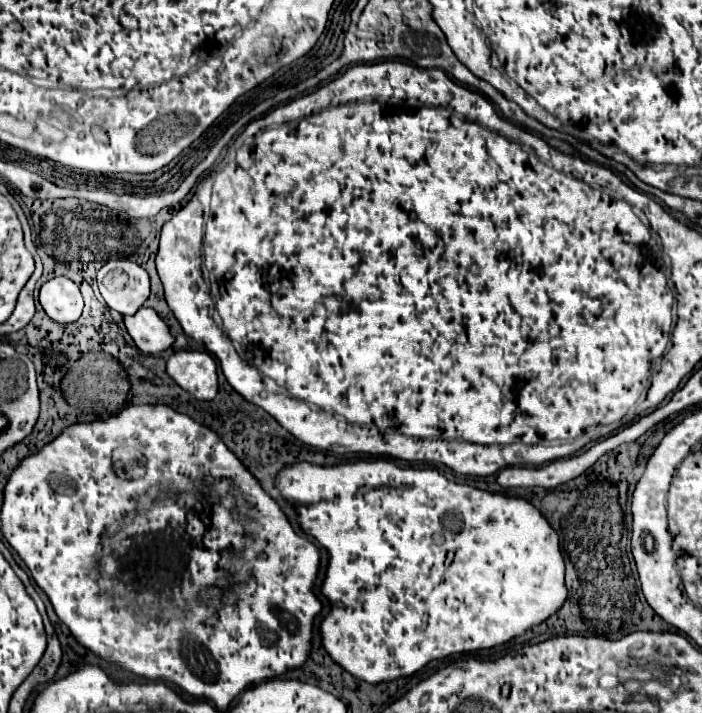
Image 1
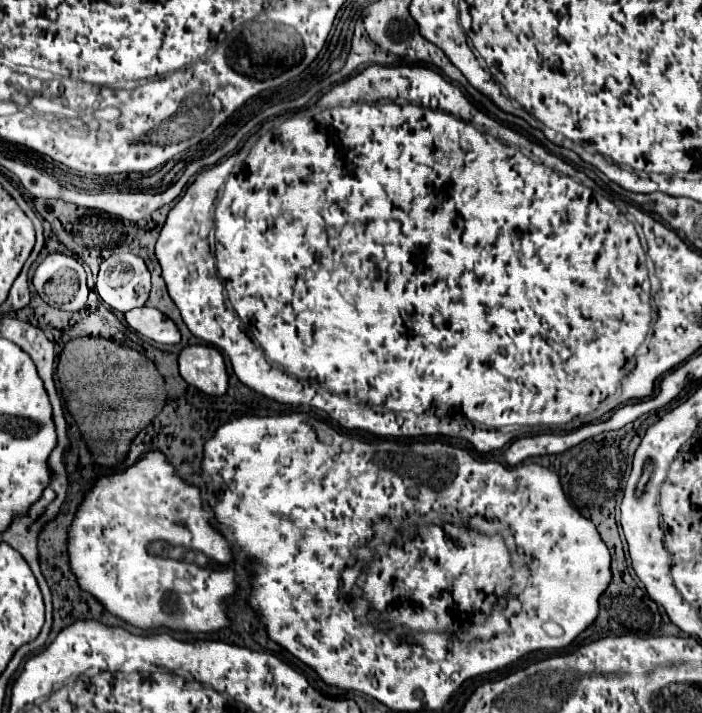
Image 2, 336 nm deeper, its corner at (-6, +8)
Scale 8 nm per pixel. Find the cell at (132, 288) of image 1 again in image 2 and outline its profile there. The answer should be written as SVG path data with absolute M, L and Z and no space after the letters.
M112 254L100 264L96 292L108 306L120 312L144 306L150 294L150 270L134 254Z

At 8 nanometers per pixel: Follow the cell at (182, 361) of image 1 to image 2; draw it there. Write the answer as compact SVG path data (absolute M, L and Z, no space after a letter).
M186 346L178 356L180 376L210 396L222 396L228 388L228 374L222 354L214 346Z

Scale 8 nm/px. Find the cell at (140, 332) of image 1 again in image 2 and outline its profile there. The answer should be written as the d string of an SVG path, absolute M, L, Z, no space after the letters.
M134 308L126 312L126 322L142 336L158 342L158 344L178 344L180 342L180 330L176 324L164 316L156 308Z

